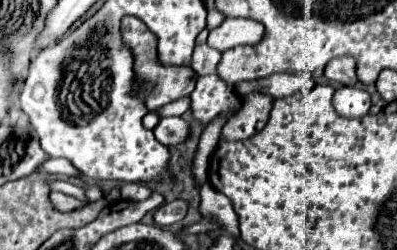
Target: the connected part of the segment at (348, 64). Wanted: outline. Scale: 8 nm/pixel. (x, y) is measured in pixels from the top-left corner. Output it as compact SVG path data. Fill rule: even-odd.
M335 57L327 63L325 67L325 77L329 81L341 83L345 87L351 87L357 83L357 73L355 73L355 59L353 57Z

